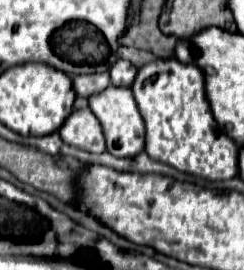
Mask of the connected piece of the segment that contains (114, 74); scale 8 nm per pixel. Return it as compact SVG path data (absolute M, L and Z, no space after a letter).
M119 58L119 60L111 66L109 74L111 74L111 84L113 84L113 86L131 86L133 80L135 80L135 76L137 76L137 68L135 68L131 62Z

